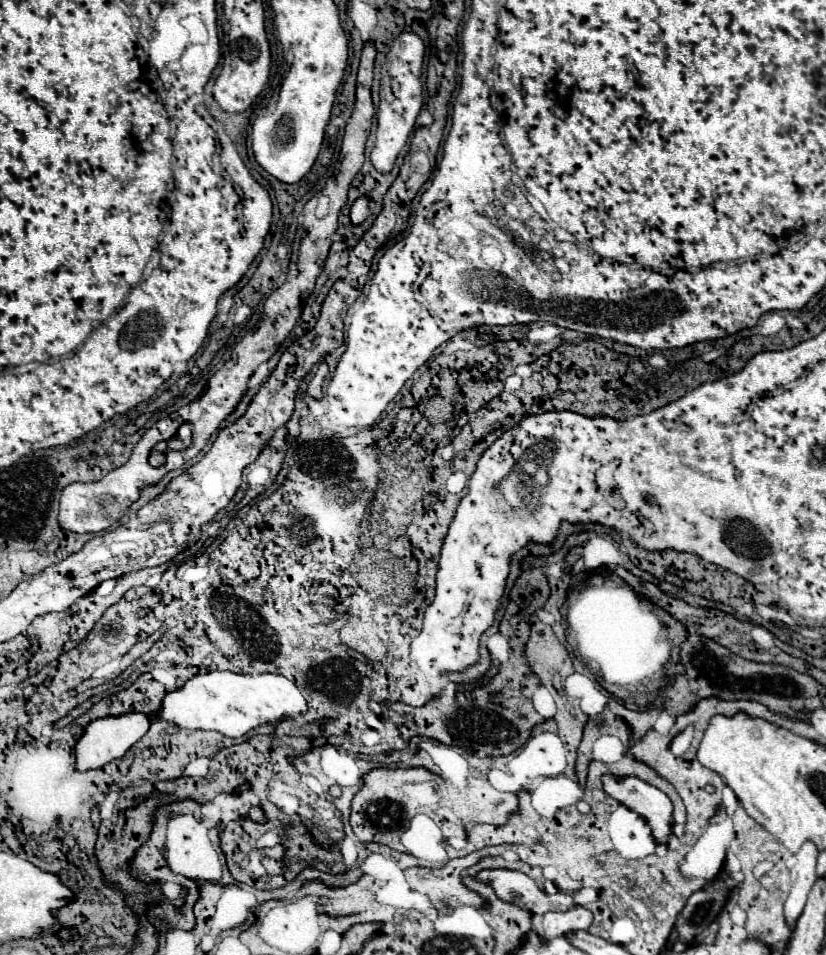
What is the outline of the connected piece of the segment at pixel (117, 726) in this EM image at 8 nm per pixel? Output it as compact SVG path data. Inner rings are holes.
M136 712L122 714L116 718L100 718L100 720L90 722L86 726L86 732L82 734L82 738L76 744L76 768L92 770L92 768L100 768L116 758L122 758L128 752L128 748L146 734L148 728L150 728L150 718L146 714L136 714Z

